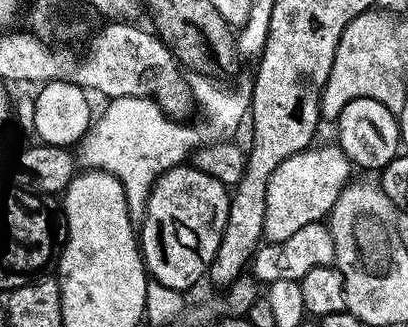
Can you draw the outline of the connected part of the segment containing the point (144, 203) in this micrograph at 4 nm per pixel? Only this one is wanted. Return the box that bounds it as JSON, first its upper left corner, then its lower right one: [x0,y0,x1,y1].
[79,95,203,221]

